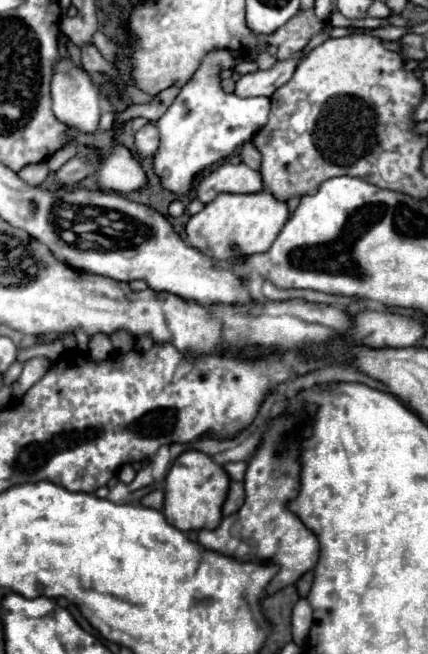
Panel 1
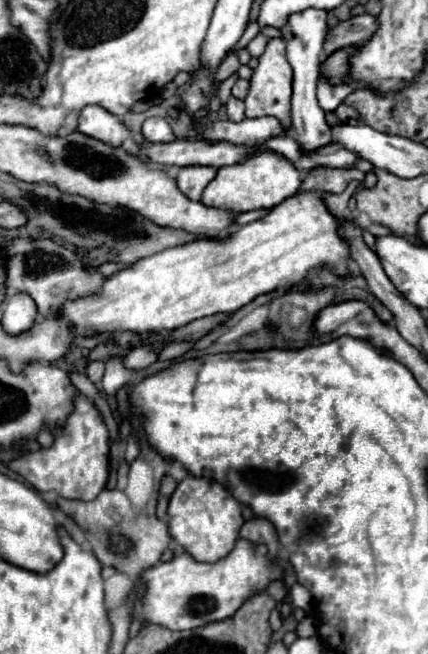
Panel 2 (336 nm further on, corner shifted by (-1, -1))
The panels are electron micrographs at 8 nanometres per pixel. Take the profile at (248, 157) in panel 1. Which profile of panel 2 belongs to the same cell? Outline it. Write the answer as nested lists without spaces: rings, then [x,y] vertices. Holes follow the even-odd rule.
[[[229,97],[225,107],[227,107],[227,119],[233,119],[233,123],[237,123],[237,119],[245,119],[245,115],[243,115],[243,101],[239,101],[235,97]]]

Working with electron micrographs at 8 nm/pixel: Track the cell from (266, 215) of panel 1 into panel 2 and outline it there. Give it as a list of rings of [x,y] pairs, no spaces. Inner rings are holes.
[[[263,151],[259,155],[249,157],[245,163],[219,167],[217,177],[205,187],[201,201],[209,207],[217,207],[229,213],[271,209],[289,199],[291,195],[295,195],[299,185],[301,185],[299,171],[285,157],[273,151]]]

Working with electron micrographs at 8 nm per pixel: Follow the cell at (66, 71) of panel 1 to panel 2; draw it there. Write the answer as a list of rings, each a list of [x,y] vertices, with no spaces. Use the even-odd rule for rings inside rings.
[[[87,105],[81,111],[77,131],[93,139],[105,141],[113,147],[119,147],[117,143],[123,143],[129,137],[129,129],[115,115],[111,115],[107,109],[97,105]]]

